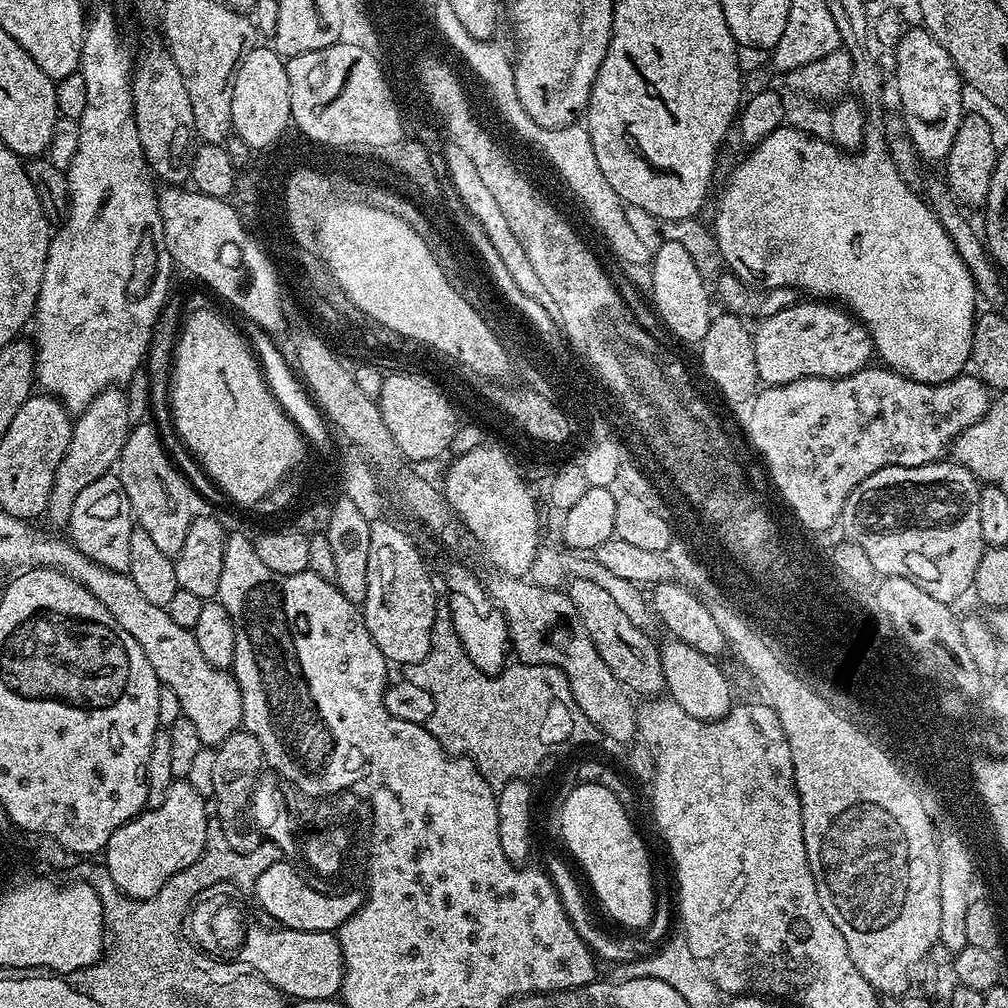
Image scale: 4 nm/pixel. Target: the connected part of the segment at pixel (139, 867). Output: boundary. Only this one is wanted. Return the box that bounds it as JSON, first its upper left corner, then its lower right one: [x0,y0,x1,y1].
[102,778,204,900]

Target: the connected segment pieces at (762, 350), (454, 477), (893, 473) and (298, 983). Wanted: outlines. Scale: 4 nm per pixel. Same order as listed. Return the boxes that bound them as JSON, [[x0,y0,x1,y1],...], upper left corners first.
[[752,298,874,385],[442,443,540,578],[838,462,986,605],[236,922,344,1001]]

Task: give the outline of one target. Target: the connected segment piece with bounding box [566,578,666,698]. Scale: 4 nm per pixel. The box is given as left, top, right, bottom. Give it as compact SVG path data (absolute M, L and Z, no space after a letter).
M576 578L571 583L566 588L570 602L574 602L574 610L578 610L578 618L582 618L582 626L586 626L586 634L590 634L594 650L598 650L598 654L602 654L602 662L614 670L614 678L618 678L618 682L622 682L629 693L637 697L659 697L666 688L660 657L661 645L655 644L647 631L631 624L621 607L610 598L609 591L602 590L601 586L589 580Z

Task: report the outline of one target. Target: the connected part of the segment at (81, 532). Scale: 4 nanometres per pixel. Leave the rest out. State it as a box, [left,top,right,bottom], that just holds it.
[67,474,134,572]

